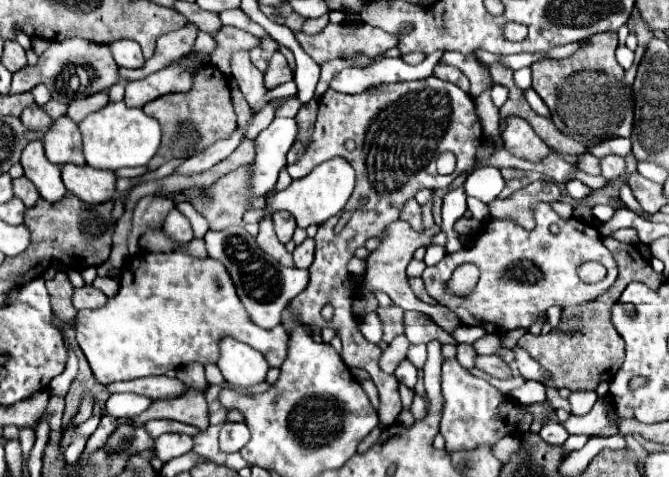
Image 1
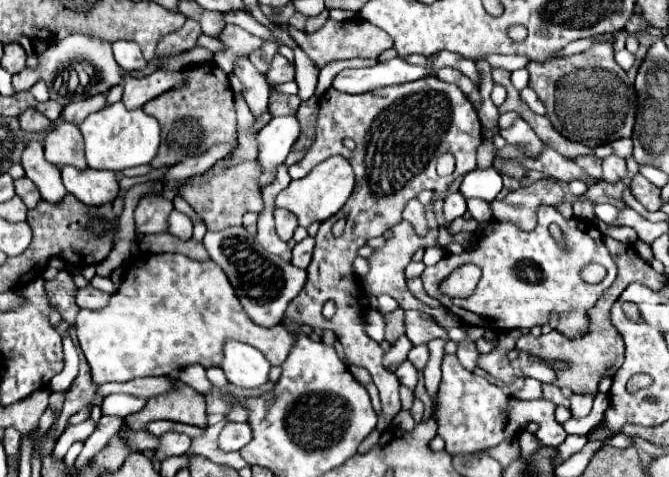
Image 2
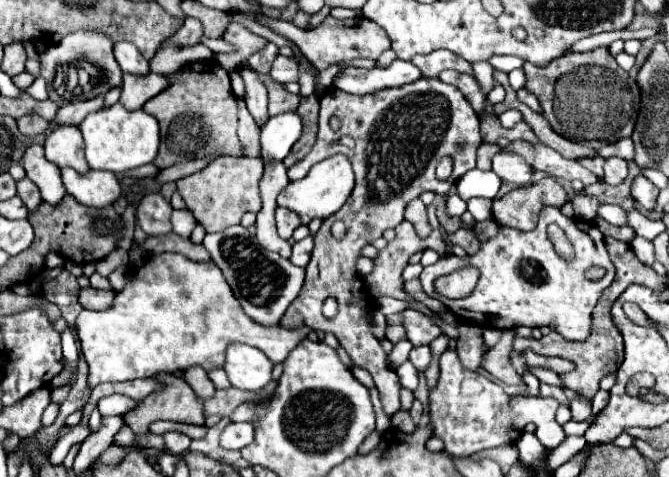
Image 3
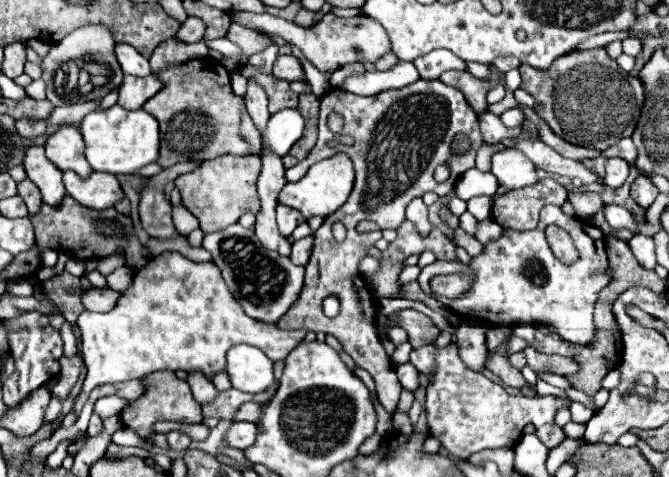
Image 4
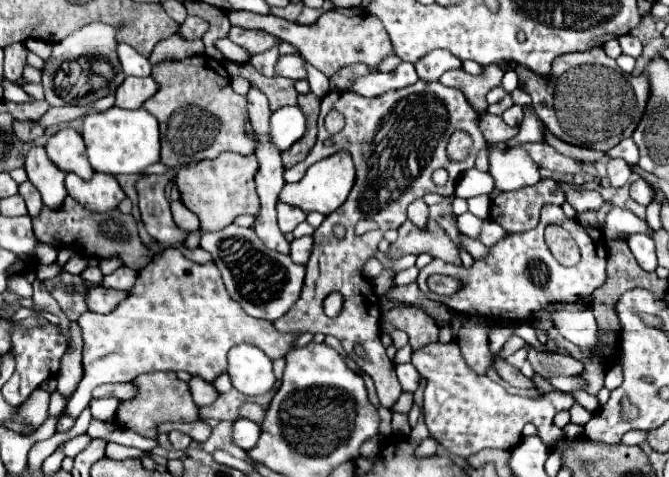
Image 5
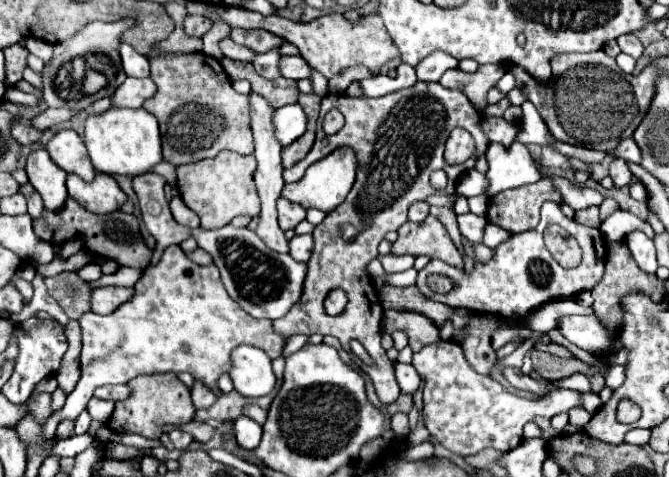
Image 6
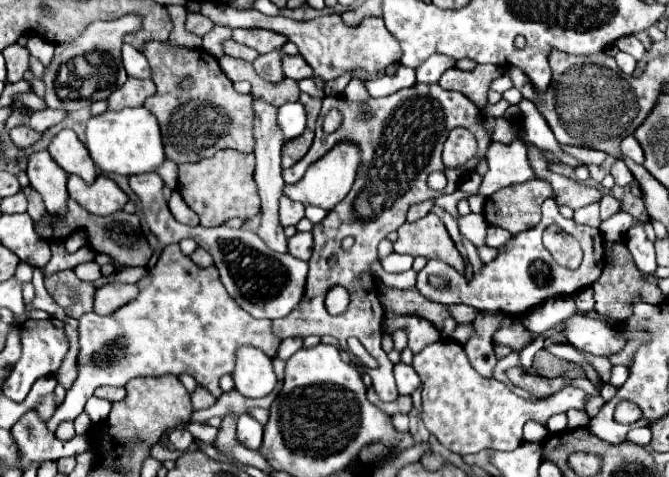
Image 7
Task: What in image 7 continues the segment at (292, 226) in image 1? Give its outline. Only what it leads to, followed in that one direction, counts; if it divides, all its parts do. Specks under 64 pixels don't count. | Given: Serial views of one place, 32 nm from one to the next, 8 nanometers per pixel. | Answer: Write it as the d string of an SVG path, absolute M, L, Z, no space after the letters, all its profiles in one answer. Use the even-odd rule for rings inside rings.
M280 198L280 224L284 228L296 226L304 218L304 206L300 202L292 202L290 198Z

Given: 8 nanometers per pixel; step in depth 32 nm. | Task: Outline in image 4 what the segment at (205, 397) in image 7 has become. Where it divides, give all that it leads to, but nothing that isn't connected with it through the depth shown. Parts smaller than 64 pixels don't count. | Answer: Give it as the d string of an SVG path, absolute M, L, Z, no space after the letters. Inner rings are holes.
M190 372L186 380L190 382L190 388L192 388L192 392L194 392L194 398L196 398L200 404L206 404L206 402L210 402L210 400L216 396L214 384L212 384L208 378L204 378L200 372Z

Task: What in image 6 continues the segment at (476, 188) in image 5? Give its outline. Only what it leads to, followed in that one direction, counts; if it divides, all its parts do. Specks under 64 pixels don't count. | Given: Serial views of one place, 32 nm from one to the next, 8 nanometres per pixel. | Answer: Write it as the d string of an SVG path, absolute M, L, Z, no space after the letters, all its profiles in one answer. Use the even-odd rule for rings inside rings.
M472 168L472 170L466 172L462 182L458 184L456 194L464 196L464 198L472 198L472 196L478 196L478 194L484 194L486 190L488 190L486 174L480 174L476 168Z

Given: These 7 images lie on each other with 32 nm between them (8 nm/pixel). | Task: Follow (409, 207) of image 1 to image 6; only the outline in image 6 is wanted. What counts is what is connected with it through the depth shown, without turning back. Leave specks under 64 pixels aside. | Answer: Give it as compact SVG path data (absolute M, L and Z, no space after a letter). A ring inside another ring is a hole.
M414 202L410 208L408 208L408 220L412 222L424 222L424 218L428 216L428 204L426 202Z

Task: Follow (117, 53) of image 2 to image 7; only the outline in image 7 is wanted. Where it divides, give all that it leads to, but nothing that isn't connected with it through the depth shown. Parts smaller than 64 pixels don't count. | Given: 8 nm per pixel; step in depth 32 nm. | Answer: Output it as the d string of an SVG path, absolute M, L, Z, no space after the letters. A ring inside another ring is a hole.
M130 44L122 46L122 60L124 60L124 68L126 74L132 78L150 78L150 66L148 60L144 58L142 52L138 52L136 48L132 48Z

